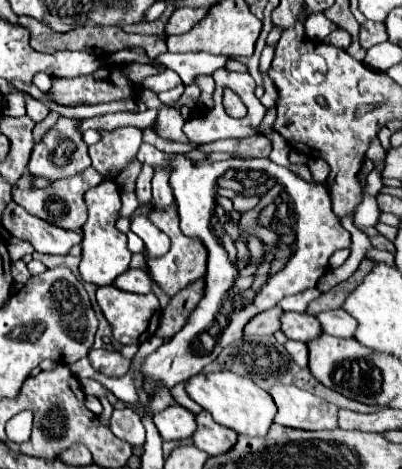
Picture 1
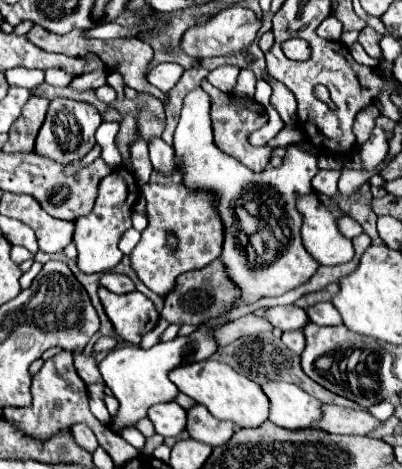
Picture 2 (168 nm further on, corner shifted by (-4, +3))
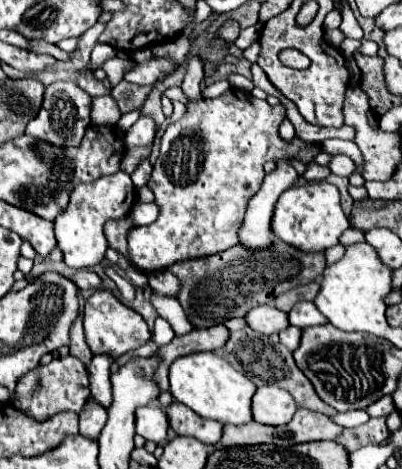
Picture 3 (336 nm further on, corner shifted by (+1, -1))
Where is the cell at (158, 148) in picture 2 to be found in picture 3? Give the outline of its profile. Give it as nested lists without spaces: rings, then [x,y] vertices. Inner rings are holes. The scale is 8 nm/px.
[[[140,116],[136,124],[126,132],[126,148],[134,146],[150,146],[156,134],[154,120],[150,116]]]

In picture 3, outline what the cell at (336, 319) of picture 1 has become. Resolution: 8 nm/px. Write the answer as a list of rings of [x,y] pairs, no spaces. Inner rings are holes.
[[[298,302],[298,304],[294,304],[294,308],[288,314],[288,322],[298,328],[308,328],[308,326],[324,324],[328,320],[326,320],[326,316],[322,316],[318,312],[314,302]]]

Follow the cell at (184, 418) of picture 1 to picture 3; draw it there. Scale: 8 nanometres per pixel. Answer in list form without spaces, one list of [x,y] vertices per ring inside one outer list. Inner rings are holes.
[[[142,406],[136,410],[136,434],[160,444],[166,440],[166,432],[168,420],[164,410],[156,406]]]

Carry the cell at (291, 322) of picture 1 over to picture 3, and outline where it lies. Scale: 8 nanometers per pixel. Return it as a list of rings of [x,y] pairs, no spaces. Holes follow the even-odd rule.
[[[270,304],[268,306],[256,306],[256,308],[252,308],[244,316],[244,320],[246,320],[246,324],[252,330],[256,330],[260,334],[266,334],[266,336],[276,334],[276,332],[280,332],[280,330],[284,330],[284,328],[290,326],[290,322],[286,320],[286,314],[284,312],[278,312]]]

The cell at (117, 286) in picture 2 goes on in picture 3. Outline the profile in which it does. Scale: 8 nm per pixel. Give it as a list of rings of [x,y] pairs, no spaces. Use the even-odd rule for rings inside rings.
[[[78,270],[70,280],[72,280],[78,288],[82,288],[82,290],[86,290],[86,288],[92,288],[92,290],[102,288],[102,280],[100,280],[94,272],[90,272],[90,270]]]

